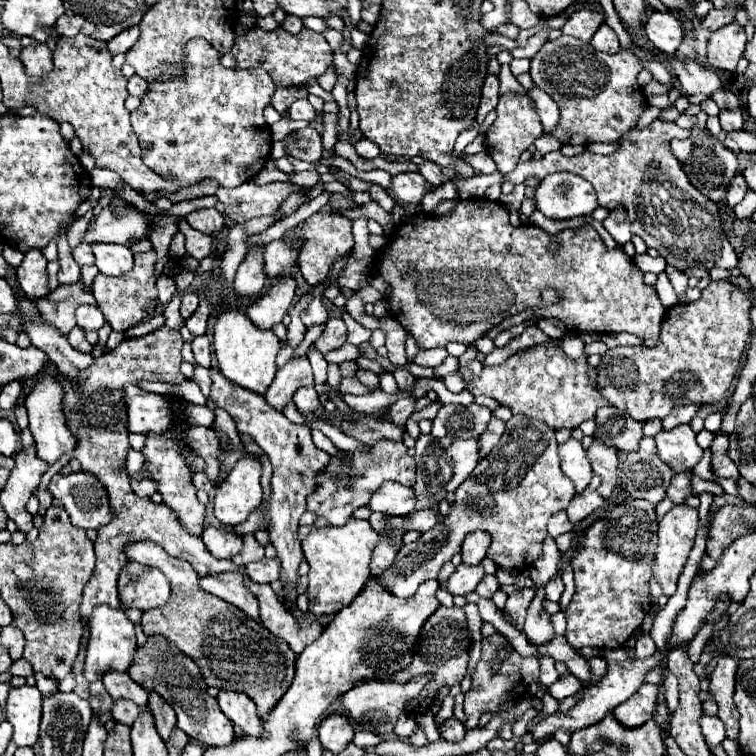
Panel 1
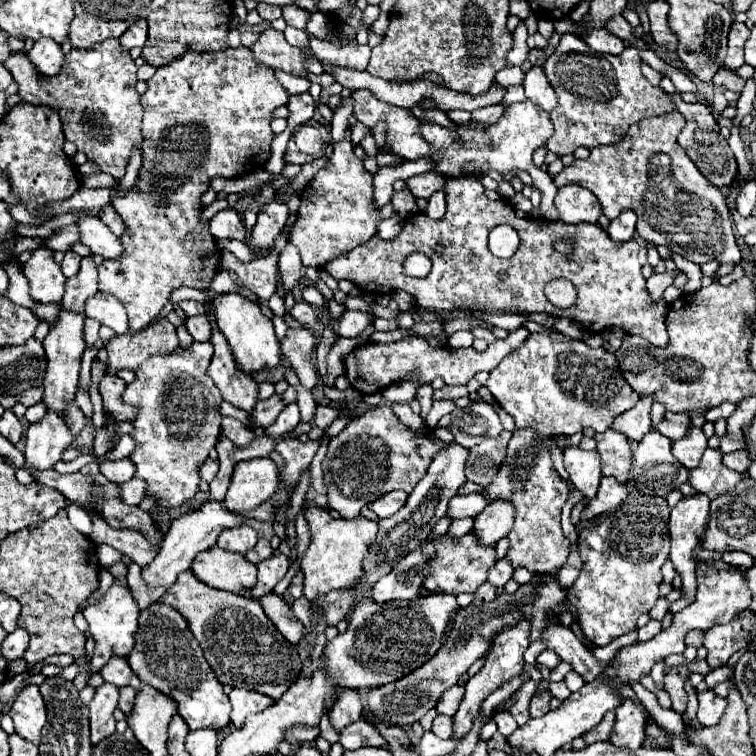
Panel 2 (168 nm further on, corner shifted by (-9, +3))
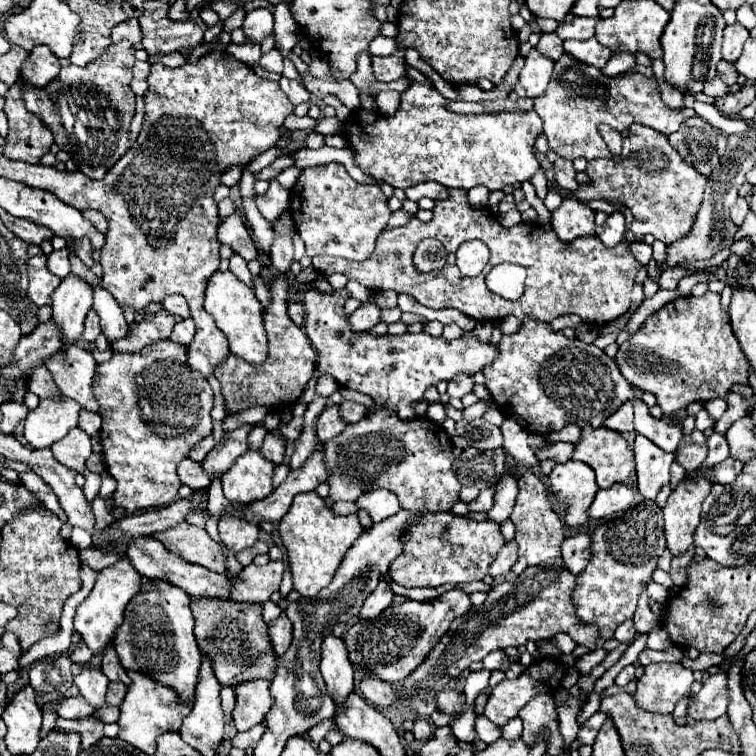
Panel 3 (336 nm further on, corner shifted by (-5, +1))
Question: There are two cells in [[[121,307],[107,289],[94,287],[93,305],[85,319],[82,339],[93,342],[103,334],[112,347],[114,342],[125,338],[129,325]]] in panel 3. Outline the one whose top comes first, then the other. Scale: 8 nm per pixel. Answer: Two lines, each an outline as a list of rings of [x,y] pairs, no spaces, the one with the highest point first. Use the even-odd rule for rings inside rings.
[[[93,288],[92,309],[97,311],[100,317],[100,329],[111,347],[114,342],[125,338],[129,331],[129,325],[123,316],[121,307],[107,289]]]
[[[91,308],[91,310],[88,311],[85,319],[82,339],[93,342],[99,334],[102,334],[100,329],[100,317],[98,316],[97,311]]]

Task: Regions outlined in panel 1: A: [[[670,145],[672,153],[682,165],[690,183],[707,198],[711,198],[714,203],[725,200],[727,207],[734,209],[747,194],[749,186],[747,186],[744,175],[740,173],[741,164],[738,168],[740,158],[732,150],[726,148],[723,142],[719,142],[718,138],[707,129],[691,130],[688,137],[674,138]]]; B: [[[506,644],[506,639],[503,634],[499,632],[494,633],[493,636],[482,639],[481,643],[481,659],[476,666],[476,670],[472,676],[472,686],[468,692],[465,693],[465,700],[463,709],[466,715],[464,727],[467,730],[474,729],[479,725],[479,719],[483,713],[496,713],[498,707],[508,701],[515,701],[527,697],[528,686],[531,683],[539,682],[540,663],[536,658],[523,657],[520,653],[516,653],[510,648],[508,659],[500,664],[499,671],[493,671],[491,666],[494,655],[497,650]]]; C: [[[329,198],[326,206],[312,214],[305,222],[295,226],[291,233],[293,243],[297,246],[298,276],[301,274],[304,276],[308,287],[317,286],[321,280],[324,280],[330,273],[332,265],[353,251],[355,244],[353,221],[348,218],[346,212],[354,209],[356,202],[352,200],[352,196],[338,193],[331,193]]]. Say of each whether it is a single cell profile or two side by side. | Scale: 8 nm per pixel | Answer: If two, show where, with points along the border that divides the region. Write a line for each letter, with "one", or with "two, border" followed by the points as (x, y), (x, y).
A: two, border (739, 172), (728, 183), (724, 199)
B: one
C: one

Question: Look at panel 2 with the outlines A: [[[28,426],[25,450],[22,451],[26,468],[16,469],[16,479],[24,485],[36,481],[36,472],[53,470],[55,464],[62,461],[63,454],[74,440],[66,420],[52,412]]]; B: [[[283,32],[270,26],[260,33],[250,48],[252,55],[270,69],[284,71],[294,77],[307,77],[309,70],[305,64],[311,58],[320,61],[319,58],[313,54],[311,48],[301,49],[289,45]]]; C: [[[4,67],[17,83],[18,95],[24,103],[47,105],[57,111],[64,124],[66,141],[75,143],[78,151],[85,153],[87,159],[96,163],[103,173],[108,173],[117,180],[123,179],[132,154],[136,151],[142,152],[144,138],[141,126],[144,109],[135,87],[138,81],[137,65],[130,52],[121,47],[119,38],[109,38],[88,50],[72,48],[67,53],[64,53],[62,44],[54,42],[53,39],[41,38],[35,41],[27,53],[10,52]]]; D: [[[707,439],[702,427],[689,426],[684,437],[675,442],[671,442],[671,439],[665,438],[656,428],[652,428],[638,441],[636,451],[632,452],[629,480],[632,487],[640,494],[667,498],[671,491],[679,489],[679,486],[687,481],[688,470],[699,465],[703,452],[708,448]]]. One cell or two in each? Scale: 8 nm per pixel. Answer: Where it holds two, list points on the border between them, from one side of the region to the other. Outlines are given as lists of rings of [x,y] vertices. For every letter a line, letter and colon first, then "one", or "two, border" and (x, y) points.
A: one
B: one
C: two, border (26, 53), (30, 62), (48, 76), (60, 71), (65, 53)
D: two, border (672, 442), (671, 453), (688, 469)

